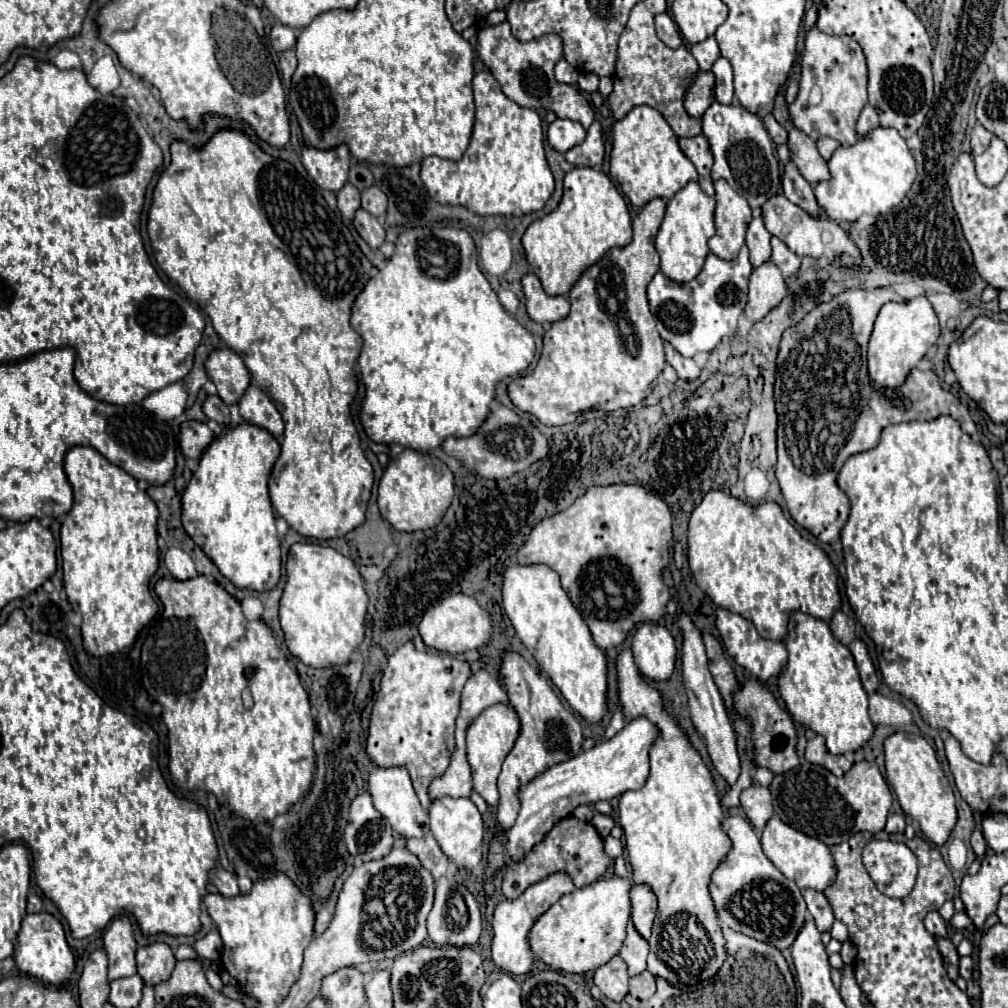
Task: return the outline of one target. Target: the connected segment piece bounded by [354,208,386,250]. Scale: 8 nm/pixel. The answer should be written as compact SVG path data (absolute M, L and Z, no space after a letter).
M358 210L356 216L354 216L354 226L358 230L358 234L368 242L370 248L380 248L384 238L386 238L386 232L382 228L382 224L378 222L378 218L370 216L366 210Z

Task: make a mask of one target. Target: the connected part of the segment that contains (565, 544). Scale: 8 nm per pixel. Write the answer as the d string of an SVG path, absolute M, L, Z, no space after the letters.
M638 484L594 486L588 488L570 508L544 518L532 530L528 542L518 550L518 564L534 564L536 556L538 562L550 566L560 576L564 592L588 624L596 646L612 650L618 648L638 624L658 622L666 614L670 596L662 572L670 566L672 544L672 514L658 496L648 494Z

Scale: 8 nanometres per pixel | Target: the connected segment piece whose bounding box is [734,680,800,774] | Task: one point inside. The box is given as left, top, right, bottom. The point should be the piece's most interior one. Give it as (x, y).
(774, 736)

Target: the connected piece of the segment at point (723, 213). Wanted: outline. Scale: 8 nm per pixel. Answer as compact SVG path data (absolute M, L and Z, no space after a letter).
M716 180L716 234L710 238L710 252L722 260L734 260L744 246L744 234L752 220L746 198L740 198L726 180Z

